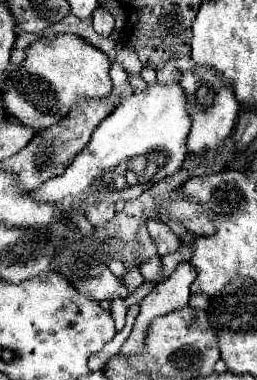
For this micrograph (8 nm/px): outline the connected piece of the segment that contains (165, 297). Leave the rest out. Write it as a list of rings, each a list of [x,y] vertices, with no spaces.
[[[180,262],[178,268],[166,280],[156,284],[156,288],[140,302],[140,312],[136,316],[134,330],[120,348],[122,356],[136,356],[142,352],[144,338],[146,338],[152,318],[164,316],[168,312],[188,306],[190,284],[194,282],[194,278],[196,274],[190,262]]]

